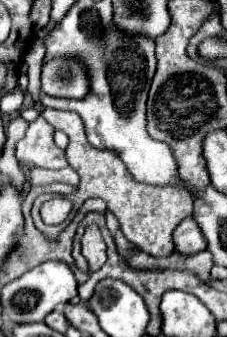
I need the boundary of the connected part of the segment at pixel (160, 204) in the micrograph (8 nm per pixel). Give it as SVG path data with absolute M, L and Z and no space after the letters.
M44 109L42 111L42 117L54 127L54 129L60 129L68 135L68 145L66 147L66 159L68 159L68 165L80 175L80 183L76 187L76 191L70 195L70 199L74 201L74 209L70 213L70 217L60 223L60 225L54 225L54 227L48 227L40 217L40 208L43 202L47 201L45 194L38 197L32 207L32 219L34 224L42 233L46 233L48 237L52 235L58 235L70 221L78 207L86 201L86 199L92 199L92 197L98 197L98 199L104 199L108 209L116 215L118 223L120 223L120 229L124 233L124 237L140 247L140 251L148 253L148 255L160 255L160 257L166 257L166 255L172 255L174 251L174 243L172 243L172 231L178 227L178 223L186 217L192 215L192 195L188 191L164 191L166 187L152 187L152 185L146 185L146 183L138 183L132 179L132 175L126 171L124 163L120 161L118 155L110 153L110 151L98 151L93 148L88 141L86 141L86 135L84 135L84 125L82 125L82 119L76 115L76 113L70 113L70 111L56 111L56 109Z

